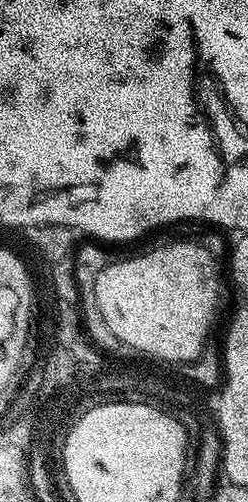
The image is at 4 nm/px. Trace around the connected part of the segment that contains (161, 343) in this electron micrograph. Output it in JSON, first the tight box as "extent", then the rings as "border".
{"extent":[94,241,218,362],"border":[[[174,241],[127,261],[111,260],[100,271],[94,290],[98,310],[112,335],[120,341],[130,341],[132,347],[147,349],[148,355],[186,357],[195,362],[208,345],[206,334],[218,309],[218,265],[213,255],[194,241]]]}

